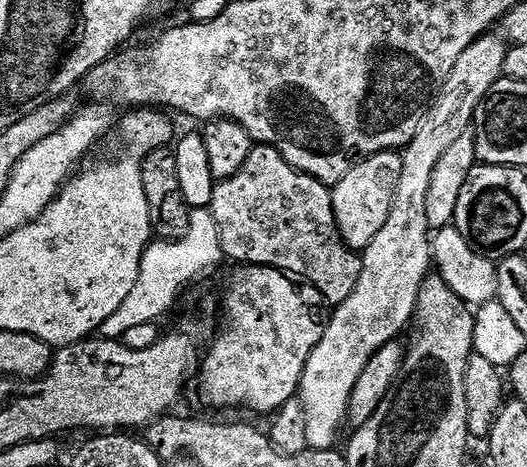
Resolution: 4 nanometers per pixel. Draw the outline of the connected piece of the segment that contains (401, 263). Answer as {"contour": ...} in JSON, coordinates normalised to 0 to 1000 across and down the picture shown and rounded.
{"contour":[[[926,71],[890,96],[867,122],[867,139],[860,139],[852,165],[835,182],[825,210],[810,229],[806,251],[799,251],[799,268],[791,274],[791,293],[776,302],[772,315],[763,317],[765,360],[761,362],[761,388],[753,388],[753,413],[746,422],[746,439],[738,448],[738,473],[723,488],[723,499],[708,507],[708,516],[687,540],[689,565],[685,567],[685,593],[677,600],[677,619],[670,619],[662,645],[641,651],[634,660],[636,677],[619,685],[613,702],[613,719],[594,747],[586,773],[579,782],[579,799],[567,818],[565,852],[579,880],[579,936],[584,959],[592,966],[626,966],[638,955],[636,938],[643,921],[658,906],[658,878],[666,865],[666,844],[685,807],[685,790],[700,782],[700,764],[721,752],[732,734],[755,728],[765,707],[774,707],[787,672],[787,655],[795,642],[795,621],[810,600],[822,572],[818,544],[820,505],[810,482],[810,415],[825,358],[844,336],[844,319],[860,310],[882,287],[896,278],[901,259],[905,225],[935,191],[935,182],[956,167],[954,141],[962,120],[966,94],[953,73]]]}

